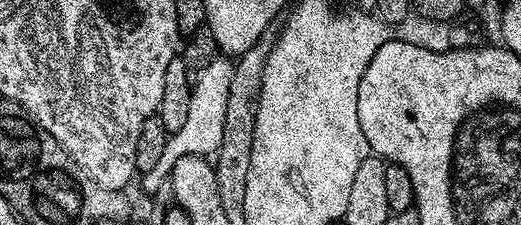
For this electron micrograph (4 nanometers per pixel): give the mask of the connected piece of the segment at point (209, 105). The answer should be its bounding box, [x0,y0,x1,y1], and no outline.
[141,56,235,194]

